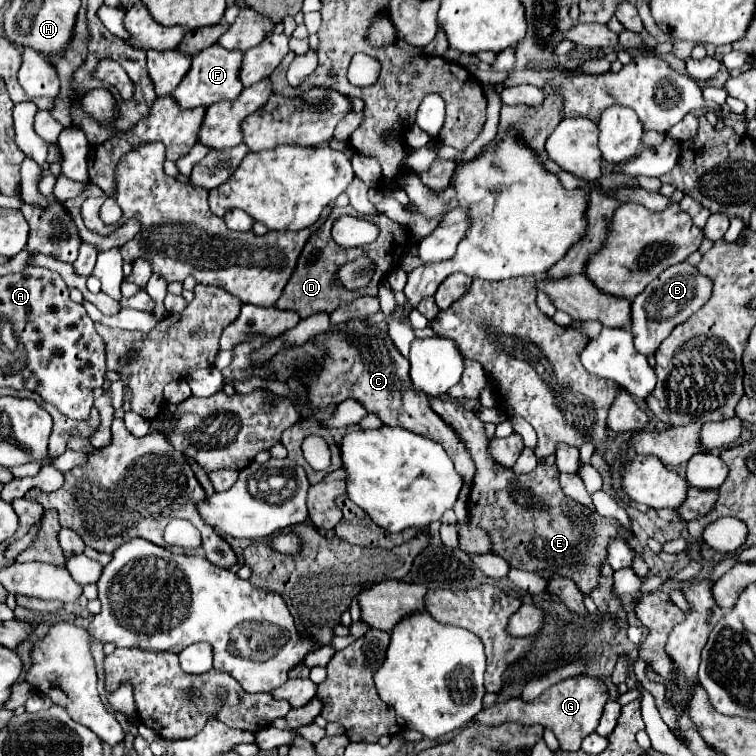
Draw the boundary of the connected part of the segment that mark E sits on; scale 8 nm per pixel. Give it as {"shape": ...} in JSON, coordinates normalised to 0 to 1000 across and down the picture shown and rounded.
{"shape":[[[570,528],[567,533],[573,544],[599,565],[628,610],[620,673],[626,692],[636,694],[649,708],[655,734],[663,734],[681,753],[729,753],[739,761],[750,761],[763,771],[769,784],[782,784],[792,771],[795,745],[803,739],[803,718],[808,710],[819,710],[819,689],[795,684],[753,660],[739,644],[734,615],[713,610],[702,626],[692,628],[660,615],[647,599],[649,581],[642,575],[642,562],[626,544],[597,533],[597,528]]]}

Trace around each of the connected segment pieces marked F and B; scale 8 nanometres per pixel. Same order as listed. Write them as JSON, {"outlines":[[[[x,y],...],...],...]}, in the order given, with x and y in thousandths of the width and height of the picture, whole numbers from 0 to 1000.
{"outlines":[[[[274,62],[274,67],[266,67],[263,73],[253,75],[253,91],[242,102],[242,107],[234,112],[234,118],[226,123],[229,134],[239,144],[258,144],[258,142],[276,142],[290,134],[308,134],[321,120],[321,112],[316,110],[316,78],[321,78],[321,70],[316,67],[295,67],[295,62]]],[[[909,345],[896,348],[893,353],[885,353],[882,358],[877,358],[877,364],[864,369],[848,385],[848,390],[843,390],[835,398],[832,435],[840,446],[843,464],[851,470],[864,470],[869,464],[872,454],[890,438],[890,433],[903,427],[906,422],[911,422],[911,417],[917,417],[919,411],[925,411],[925,406],[938,393],[940,393],[940,372],[935,366],[925,364],[922,353],[911,351]]]]}

